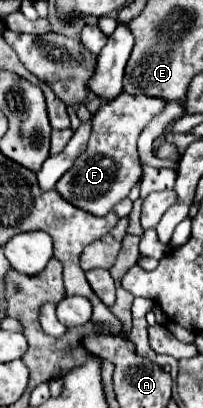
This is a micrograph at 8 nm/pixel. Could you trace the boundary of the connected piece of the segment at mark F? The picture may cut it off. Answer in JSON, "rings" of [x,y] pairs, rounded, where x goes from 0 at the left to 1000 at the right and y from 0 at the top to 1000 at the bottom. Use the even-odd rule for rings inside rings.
{"rings":[[[601,225],[562,245],[493,260],[453,294],[453,328],[424,373],[365,397],[365,407],[286,441],[276,466],[365,505],[463,525],[512,529],[552,505],[621,485],[650,456],[700,436],[700,407],[670,368],[670,343],[729,299],[818,265],[808,240],[749,240],[719,230]]]}

